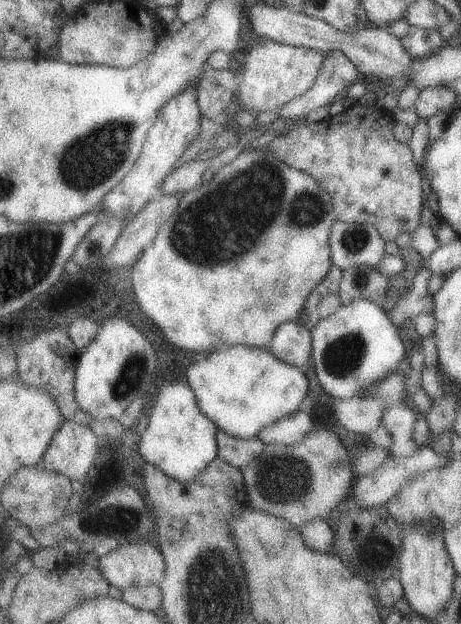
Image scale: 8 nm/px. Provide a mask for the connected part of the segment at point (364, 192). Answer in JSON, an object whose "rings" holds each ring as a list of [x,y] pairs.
{"rings":[[[377,102],[371,105],[357,103],[336,116],[328,115],[320,122],[295,128],[273,140],[267,149],[279,155],[287,165],[314,175],[334,196],[335,209],[341,221],[374,225],[387,242],[395,242],[401,233],[412,234],[420,224],[423,198],[427,191],[423,170],[413,162],[409,145],[395,139],[393,112],[378,108]]]}

